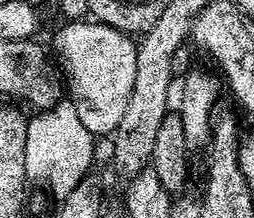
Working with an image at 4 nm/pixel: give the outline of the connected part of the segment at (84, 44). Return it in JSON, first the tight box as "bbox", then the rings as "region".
{"bbox":[55,22,137,138],"region":[[[67,22],[62,25],[64,28],[55,36],[55,52],[59,55],[57,64],[82,125],[95,138],[110,137],[121,122],[121,114],[125,114],[125,106],[129,106],[129,94],[137,74],[137,44],[128,33],[113,26],[87,23]]]}

